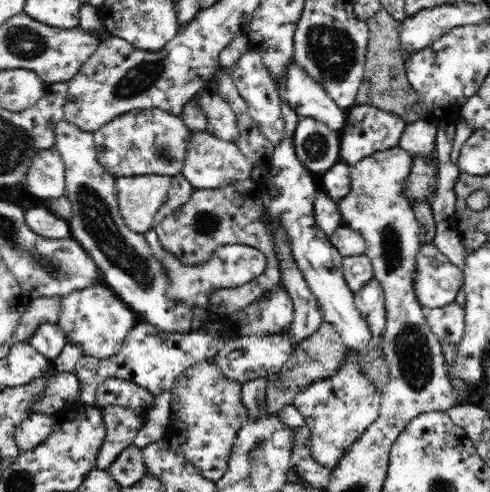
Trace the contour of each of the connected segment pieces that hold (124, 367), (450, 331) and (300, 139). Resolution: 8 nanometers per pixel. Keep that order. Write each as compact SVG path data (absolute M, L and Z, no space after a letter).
M139 322L127 334L120 352L112 358L100 360L99 375L103 378L120 378L134 381L154 396L170 391L173 382L192 365L212 359L223 344L202 332L171 333L160 331L156 325Z
M456 302L427 311L426 322L442 343L457 345L465 331L465 309Z
M299 117L294 149L300 161L316 176L340 161L340 136L312 117Z

